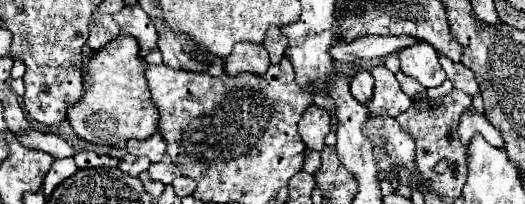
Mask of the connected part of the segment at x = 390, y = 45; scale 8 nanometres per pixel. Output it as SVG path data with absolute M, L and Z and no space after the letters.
M362 36L350 44L334 42L330 46L330 56L340 62L354 62L360 58L382 58L416 42L418 40L410 36Z

